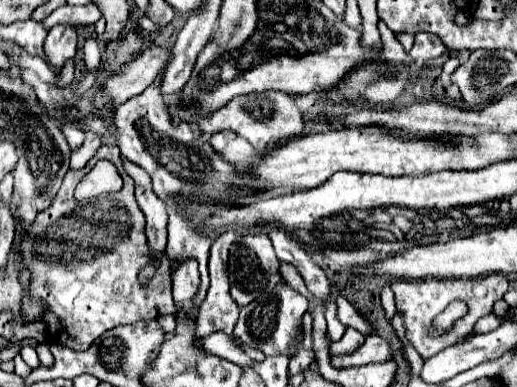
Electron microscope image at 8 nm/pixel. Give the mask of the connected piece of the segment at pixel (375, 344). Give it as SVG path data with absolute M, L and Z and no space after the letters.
M366 337L366 341L350 355L332 355L330 363L336 369L348 369L348 367L360 367L368 363L378 363L378 361L388 361L392 359L394 351L390 343L382 337Z

